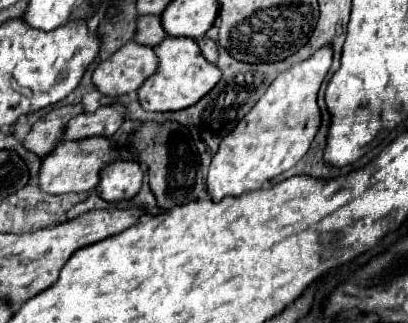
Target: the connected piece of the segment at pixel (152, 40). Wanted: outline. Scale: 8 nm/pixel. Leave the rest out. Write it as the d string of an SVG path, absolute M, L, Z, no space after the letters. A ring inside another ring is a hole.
M139 16L139 24L137 24L137 34L135 34L135 42L143 44L143 46L157 46L161 40L165 38L165 30L161 26L161 16Z

